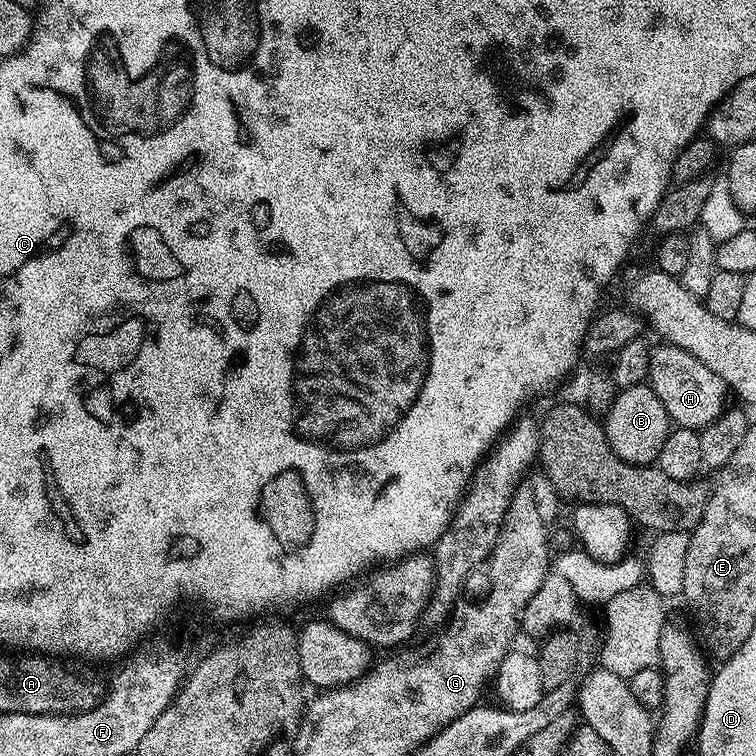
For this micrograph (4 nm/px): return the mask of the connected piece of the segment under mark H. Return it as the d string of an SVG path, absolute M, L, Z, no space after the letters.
M661 343L652 348L652 361L648 371L647 383L662 398L666 414L673 425L681 428L701 430L714 423L726 411L724 399L730 396L730 389L722 378L708 369L694 356L674 344Z

